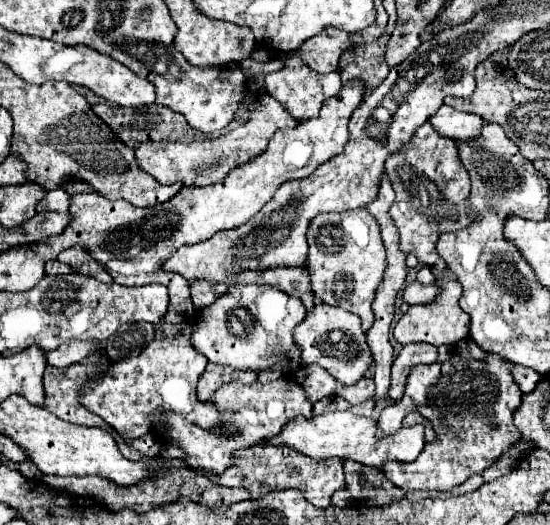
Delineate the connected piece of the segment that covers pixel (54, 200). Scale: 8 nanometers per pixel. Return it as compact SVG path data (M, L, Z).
M58 187L46 191L44 199L36 205L36 211L68 211L68 205L70 205L70 195L62 187Z

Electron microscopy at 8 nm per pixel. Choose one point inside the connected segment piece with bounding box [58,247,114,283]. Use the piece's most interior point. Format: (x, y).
(76, 257)

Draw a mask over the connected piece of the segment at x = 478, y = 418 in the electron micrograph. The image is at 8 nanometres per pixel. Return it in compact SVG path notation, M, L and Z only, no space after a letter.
M452 353L444 363L412 367L404 397L392 403L390 409L384 409L378 419L378 437L398 431L406 413L416 407L434 425L438 441L426 443L414 463L388 461L384 465L384 475L406 491L450 491L464 483L466 477L490 467L520 439L520 433L512 423L512 411L520 407L522 391L514 381L512 367L512 361L498 357L496 353L488 353L482 361L464 359L460 353Z

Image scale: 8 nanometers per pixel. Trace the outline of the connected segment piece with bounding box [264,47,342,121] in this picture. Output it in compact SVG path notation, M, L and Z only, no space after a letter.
M266 47L266 51L270 53L270 59L284 59L284 67L280 71L274 73L266 73L264 77L264 85L266 85L266 93L272 95L276 101L282 103L282 107L286 107L286 111L290 111L290 115L296 121L306 121L308 117L316 117L322 101L336 95L342 87L340 81L340 73L332 71L332 73L314 73L314 69L310 69L308 65L304 65L302 55L298 51L294 53L278 53L272 47Z

